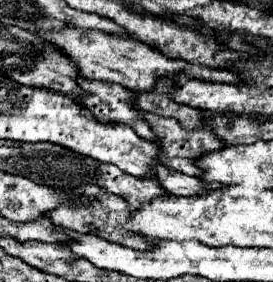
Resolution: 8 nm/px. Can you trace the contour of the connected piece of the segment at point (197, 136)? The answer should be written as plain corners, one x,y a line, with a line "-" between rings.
144,113
140,117
156,133
156,145
160,147
158,161
168,169
180,171
184,175
200,175
196,159
208,151
224,147
224,143
220,143
206,127
184,129
178,121
154,113

